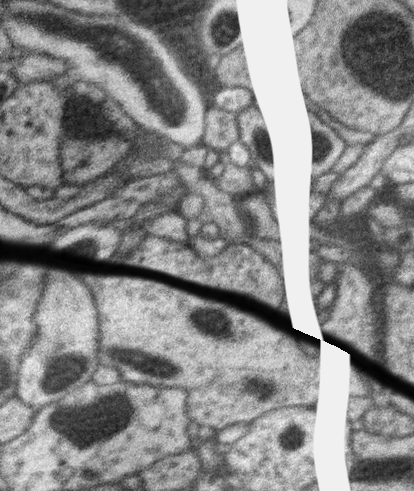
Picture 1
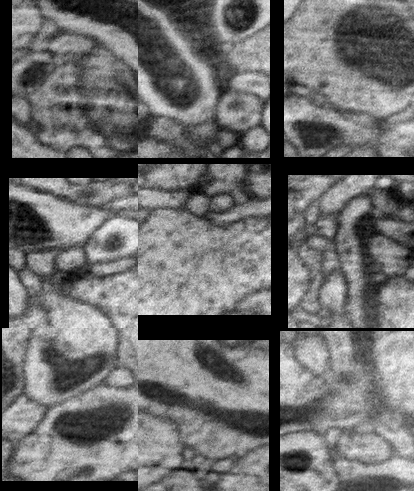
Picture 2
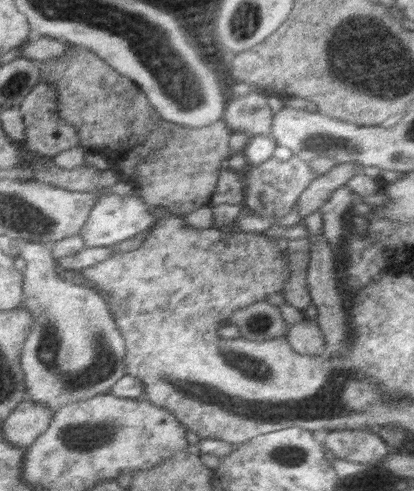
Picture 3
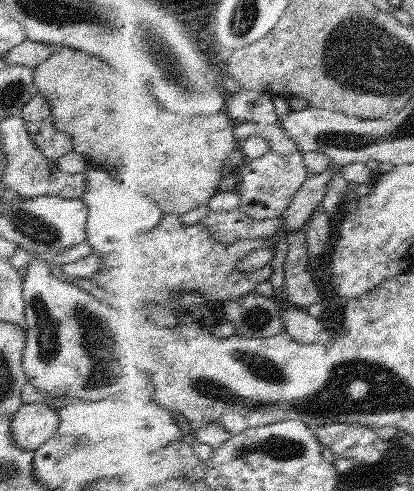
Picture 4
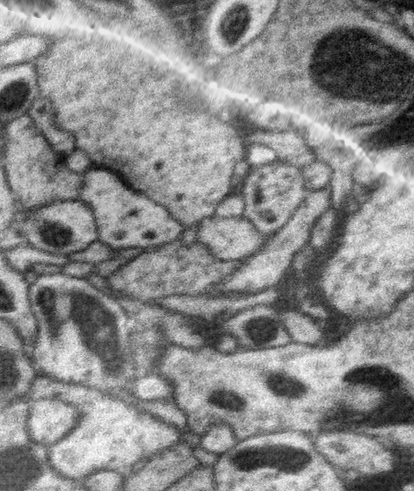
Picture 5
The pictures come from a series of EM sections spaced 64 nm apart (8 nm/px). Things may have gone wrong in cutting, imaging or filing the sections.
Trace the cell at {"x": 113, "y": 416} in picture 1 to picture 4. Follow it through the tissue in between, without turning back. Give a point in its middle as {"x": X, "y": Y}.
{"x": 97, "y": 440}

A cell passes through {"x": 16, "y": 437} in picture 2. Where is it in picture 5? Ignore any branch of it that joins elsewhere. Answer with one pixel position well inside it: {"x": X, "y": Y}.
{"x": 49, "y": 421}

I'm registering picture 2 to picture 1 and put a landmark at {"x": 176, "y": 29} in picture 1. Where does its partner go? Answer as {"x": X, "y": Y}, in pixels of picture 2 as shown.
{"x": 185, "y": 12}

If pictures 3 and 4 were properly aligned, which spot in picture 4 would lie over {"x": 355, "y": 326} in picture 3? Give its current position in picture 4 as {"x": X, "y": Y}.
{"x": 355, "y": 320}

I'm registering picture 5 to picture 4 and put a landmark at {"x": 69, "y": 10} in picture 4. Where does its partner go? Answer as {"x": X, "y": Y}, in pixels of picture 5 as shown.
{"x": 61, "y": 2}

